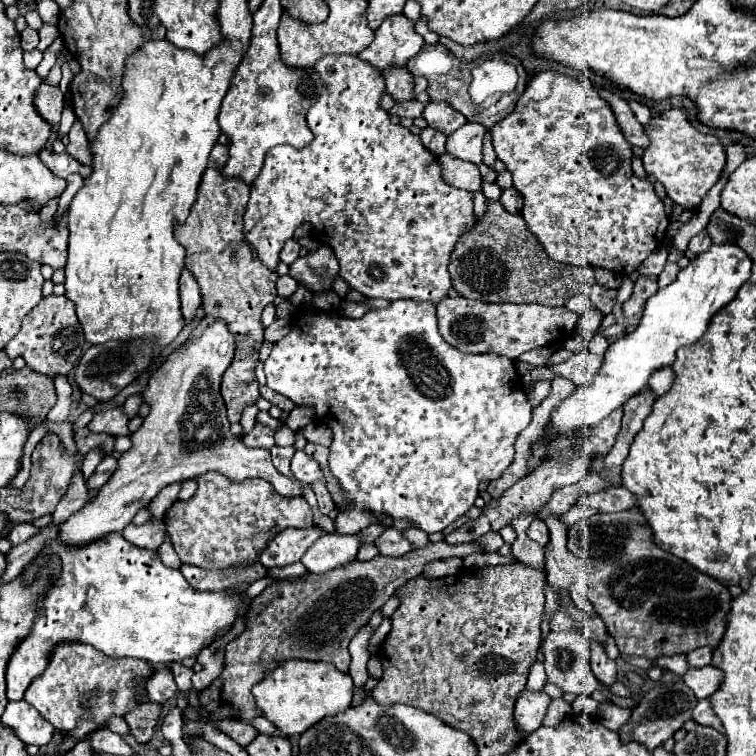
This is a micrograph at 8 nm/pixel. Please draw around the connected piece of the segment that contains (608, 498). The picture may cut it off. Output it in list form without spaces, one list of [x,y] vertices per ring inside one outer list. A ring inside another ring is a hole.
[[[608,488],[598,494],[588,494],[578,500],[578,504],[588,504],[590,508],[596,508],[598,512],[622,512],[628,508],[638,506],[638,498],[630,494],[626,488]]]

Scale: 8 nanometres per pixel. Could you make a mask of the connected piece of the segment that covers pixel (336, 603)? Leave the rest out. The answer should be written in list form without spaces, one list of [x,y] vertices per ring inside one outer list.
[[[430,542],[424,548],[412,550],[404,558],[376,556],[370,562],[348,562],[340,570],[328,574],[304,574],[296,580],[282,580],[270,584],[250,604],[246,616],[246,628],[224,648],[224,670],[222,674],[198,694],[198,708],[186,706],[184,710],[184,742],[190,744],[194,738],[202,738],[200,722],[210,722],[220,730],[218,722],[238,718],[244,724],[252,724],[254,718],[264,716],[256,710],[252,698],[252,686],[262,682],[268,672],[288,660],[312,660],[330,662],[340,672],[348,674],[350,654],[348,644],[356,632],[368,624],[370,616],[384,606],[384,602],[396,592],[398,586],[406,584],[424,572],[424,566],[434,560],[446,560],[454,556],[470,556],[482,552],[478,542],[450,546],[442,542]]]

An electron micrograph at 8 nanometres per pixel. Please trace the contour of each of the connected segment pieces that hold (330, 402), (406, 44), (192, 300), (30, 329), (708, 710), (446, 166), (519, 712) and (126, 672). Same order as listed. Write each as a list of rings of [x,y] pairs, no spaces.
[[[396,300],[388,308],[372,310],[358,320],[336,316],[330,312],[300,316],[298,325],[292,325],[290,334],[274,344],[270,356],[264,362],[264,372],[266,372],[266,384],[274,392],[290,398],[296,406],[314,408],[316,420],[332,428],[334,440],[330,446],[330,470],[340,480],[340,486],[346,492],[346,496],[352,498],[350,508],[390,514],[394,520],[404,518],[404,520],[414,522],[416,528],[422,528],[428,534],[442,532],[458,516],[466,514],[468,508],[478,498],[478,484],[482,480],[500,478],[500,474],[514,460],[514,442],[518,434],[530,424],[530,418],[532,418],[532,404],[528,402],[528,396],[524,394],[520,374],[516,376],[514,360],[498,356],[498,354],[464,354],[452,348],[438,332],[436,308],[430,302]]]
[[[396,14],[382,22],[376,30],[374,42],[362,50],[358,58],[384,74],[388,68],[406,66],[406,62],[414,58],[422,46],[424,40],[414,32],[414,24],[404,14]]]
[[[184,270],[182,272],[182,280],[180,280],[180,308],[182,308],[182,316],[184,322],[192,322],[196,318],[196,310],[200,306],[200,288],[194,280],[194,276]]]
[[[48,296],[44,298],[22,322],[22,330],[6,344],[4,352],[10,360],[22,356],[28,368],[36,370],[38,374],[46,374],[56,378],[58,374],[68,376],[70,370],[80,362],[86,348],[84,332],[80,330],[80,322],[76,318],[74,304],[64,296]]]
[[[700,700],[700,702],[696,704],[696,708],[694,708],[694,712],[692,712],[692,720],[694,720],[696,724],[712,726],[712,728],[716,728],[716,730],[724,732],[722,724],[720,724],[720,720],[716,718],[716,714],[712,712],[712,706],[710,706],[710,702],[708,702],[708,700]]]
[[[442,154],[438,162],[442,166],[442,180],[446,184],[454,188],[464,188],[470,192],[482,192],[482,176],[476,164],[458,160],[450,154]]]
[[[524,688],[520,692],[520,696],[516,700],[514,716],[516,716],[516,724],[520,726],[520,730],[524,734],[532,734],[534,730],[538,730],[542,726],[542,720],[546,716],[550,702],[552,702],[552,698],[544,690],[534,692],[534,690]]]
[[[70,642],[60,644],[48,668],[42,676],[38,676],[26,690],[24,700],[32,704],[42,718],[46,718],[56,730],[72,730],[80,720],[82,712],[90,710],[96,722],[102,726],[108,724],[110,714],[124,716],[132,708],[136,708],[136,688],[134,684],[152,674],[152,666],[138,658],[108,658],[100,654],[96,648]]]

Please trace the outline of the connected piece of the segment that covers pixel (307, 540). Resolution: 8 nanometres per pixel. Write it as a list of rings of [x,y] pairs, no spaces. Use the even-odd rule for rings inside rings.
[[[318,526],[286,528],[268,542],[266,550],[260,554],[260,564],[264,568],[294,564],[300,560],[300,554],[304,554],[304,550],[308,550],[322,534],[324,530]]]

